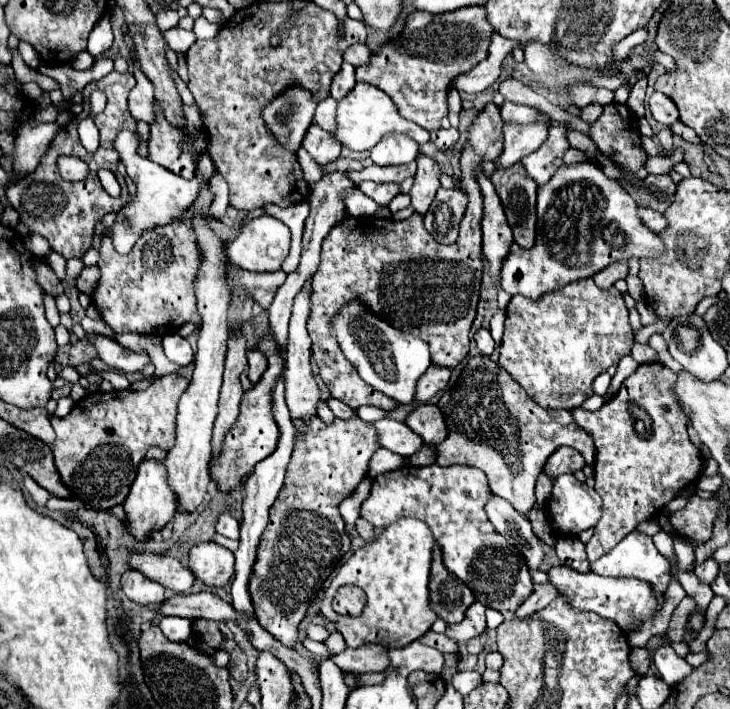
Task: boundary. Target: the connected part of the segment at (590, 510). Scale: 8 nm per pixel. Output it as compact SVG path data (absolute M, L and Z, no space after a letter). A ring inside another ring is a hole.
M563 474L555 480L551 500L547 504L549 524L561 534L581 534L593 528L601 516L599 494L573 474Z

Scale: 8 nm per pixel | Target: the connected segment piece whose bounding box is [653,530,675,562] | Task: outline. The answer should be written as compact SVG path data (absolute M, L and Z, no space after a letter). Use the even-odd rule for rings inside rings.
M657 532L655 536L653 536L653 542L655 542L655 546L657 546L657 550L661 552L661 554L665 554L665 556L669 556L671 558L671 562L675 560L675 556L673 556L673 546L671 546L671 534L667 534L667 532Z

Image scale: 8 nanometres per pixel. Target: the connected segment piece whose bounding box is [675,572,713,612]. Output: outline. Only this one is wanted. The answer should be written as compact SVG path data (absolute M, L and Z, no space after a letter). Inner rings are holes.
M675 572L675 576L677 576L679 584L683 586L683 590L685 590L685 592L697 602L697 606L705 612L707 606L709 606L709 602L711 602L711 598L713 598L713 592L711 592L709 584L697 580L697 576L695 576L693 572Z

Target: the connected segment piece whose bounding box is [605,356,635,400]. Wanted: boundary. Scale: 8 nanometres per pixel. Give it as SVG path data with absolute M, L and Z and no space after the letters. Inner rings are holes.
M627 356L627 358L621 358L621 362L619 362L619 366L617 366L617 374L613 376L613 380L611 380L611 386L609 386L607 394L605 394L605 400L611 400L611 398L617 394L619 386L623 384L623 380L625 380L627 376L631 376L633 372L635 372L635 362L633 362L633 358L631 358L631 356Z

